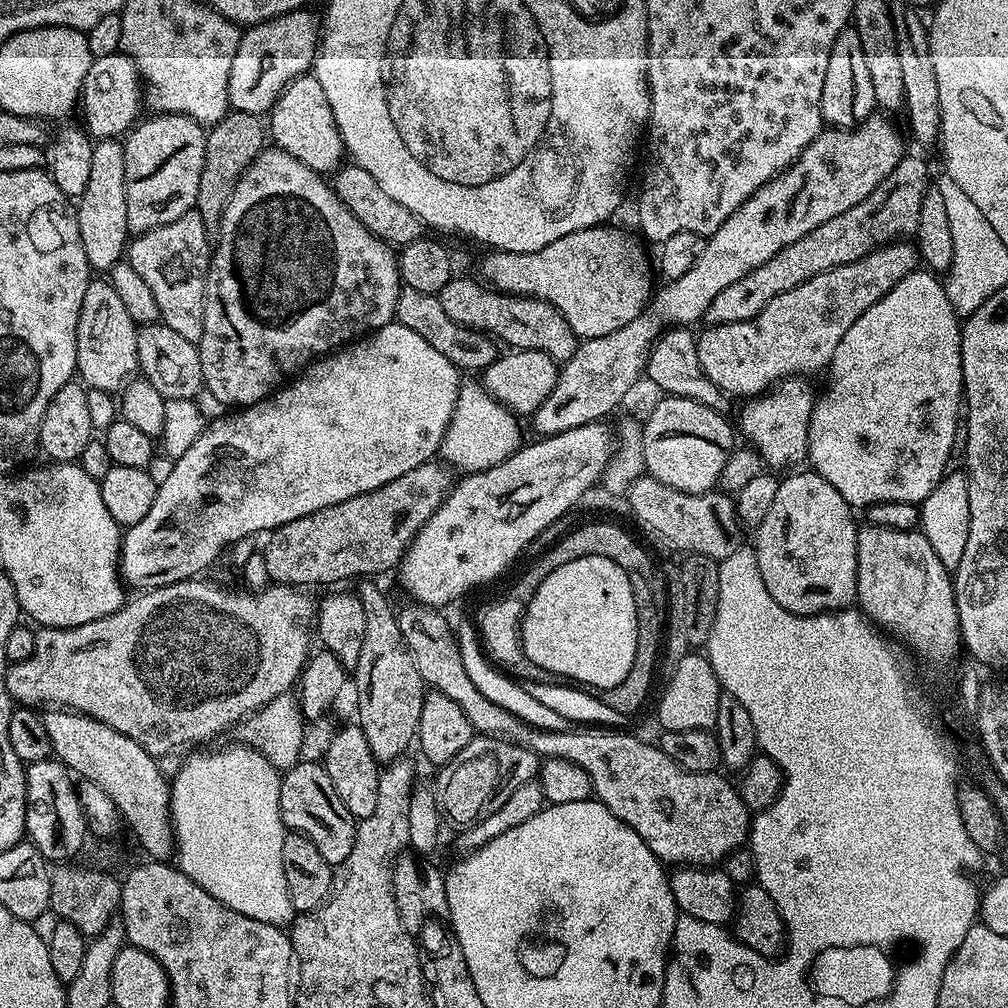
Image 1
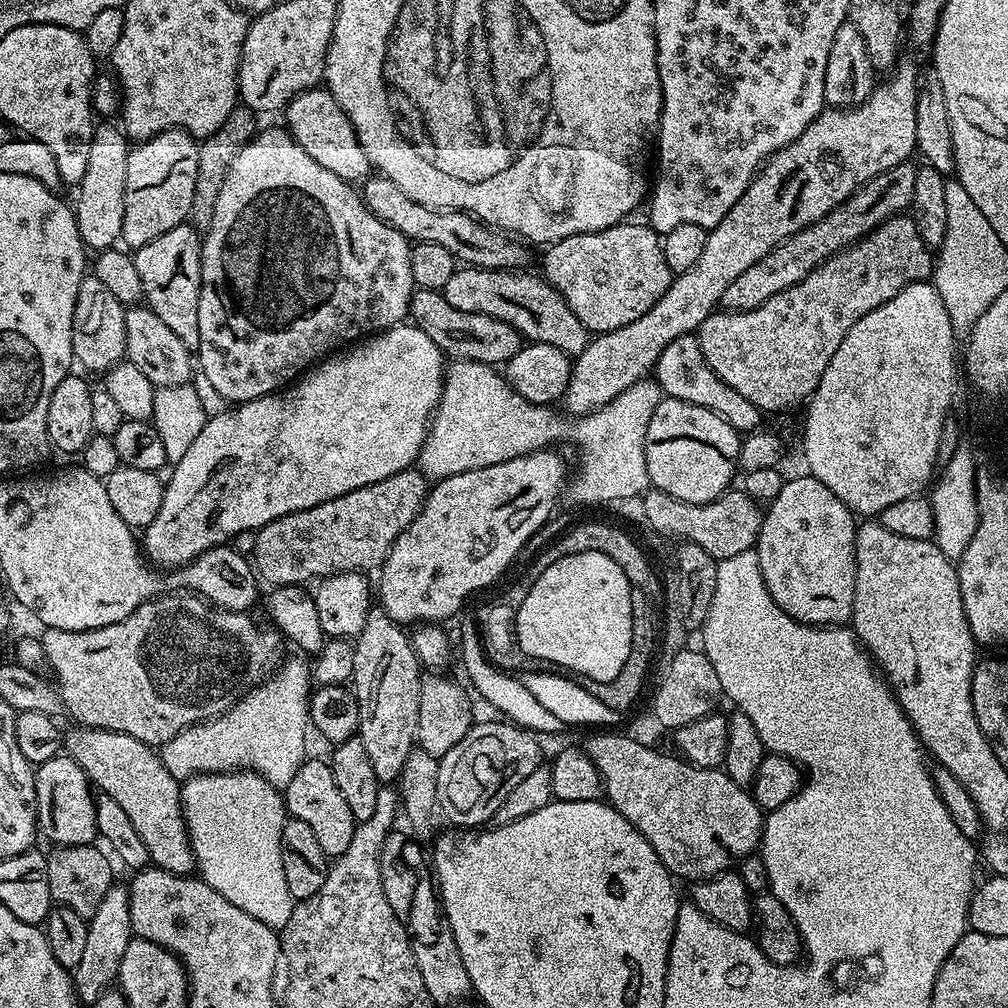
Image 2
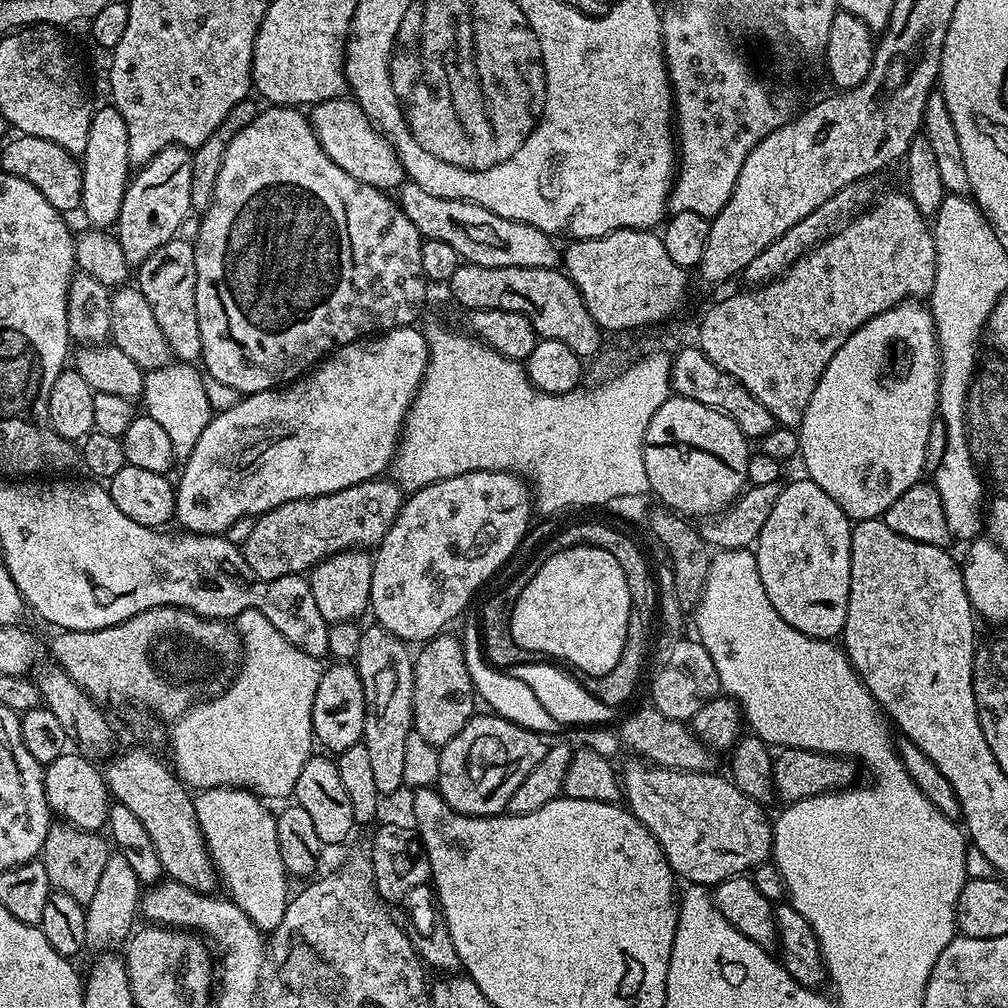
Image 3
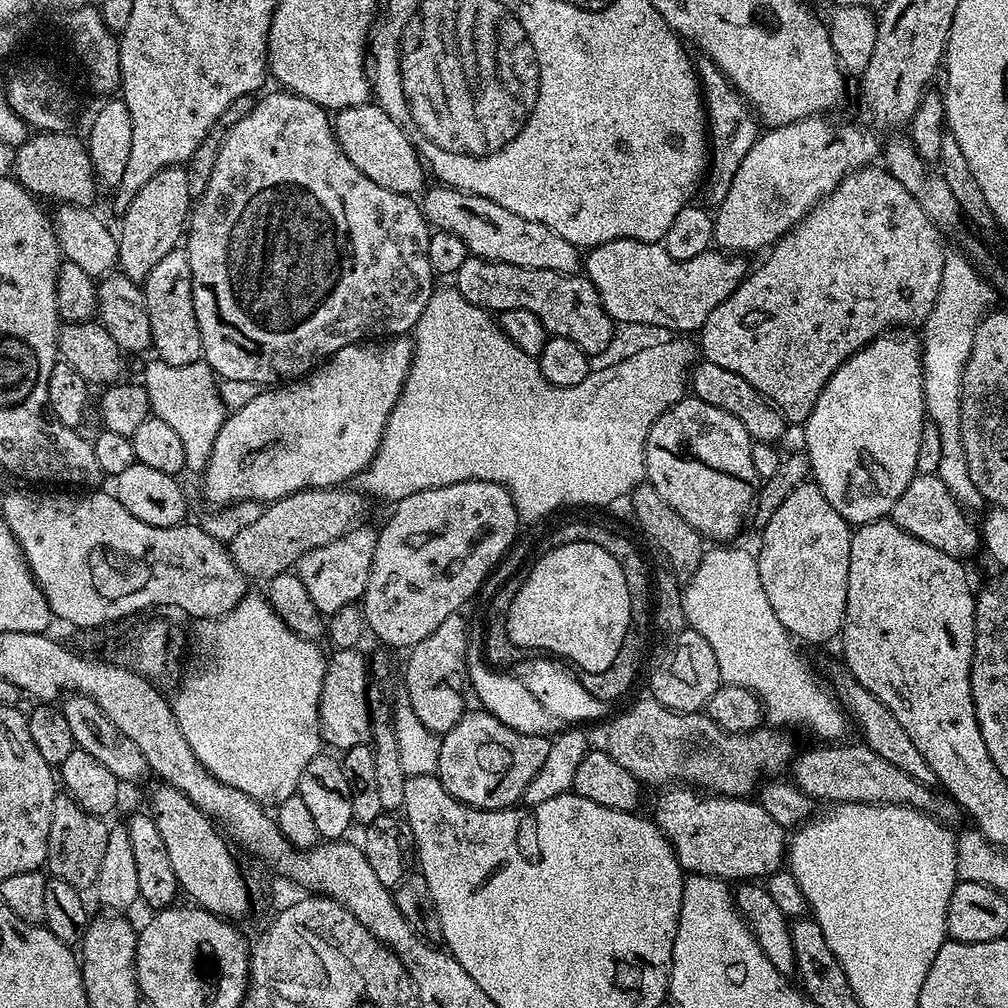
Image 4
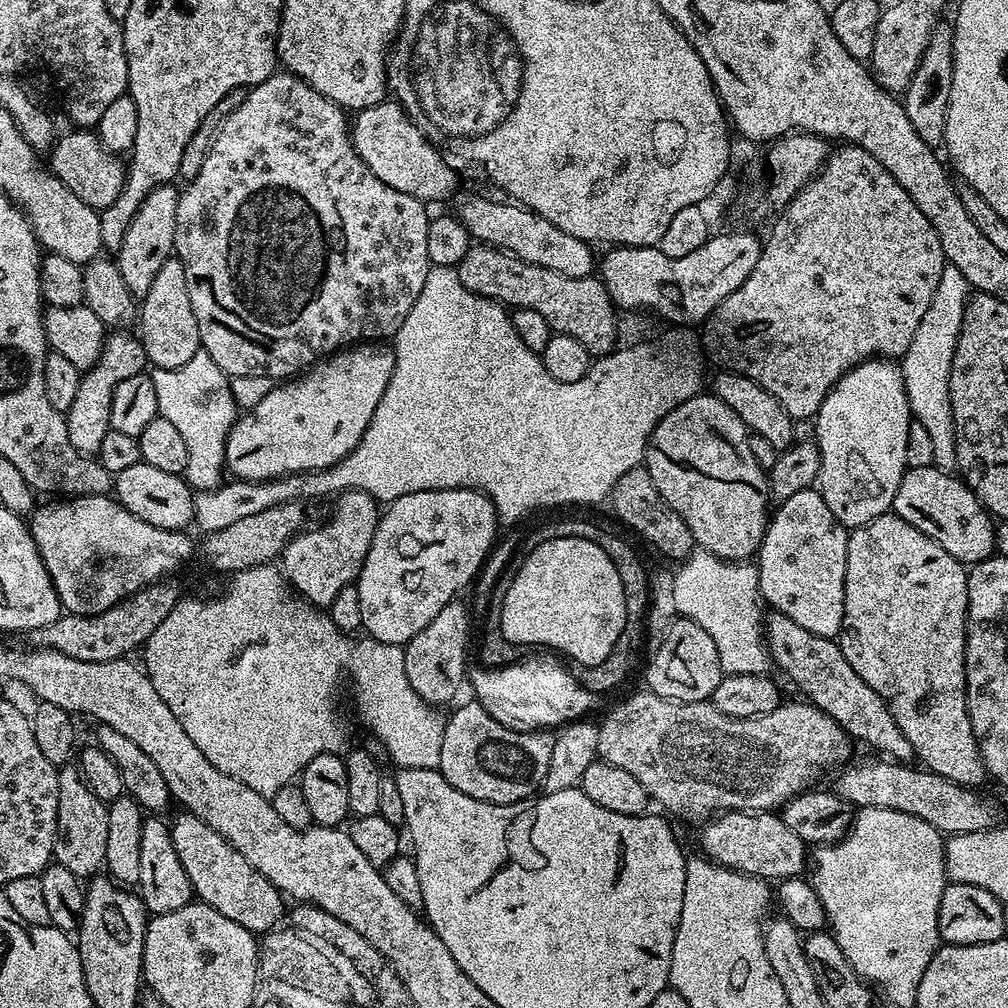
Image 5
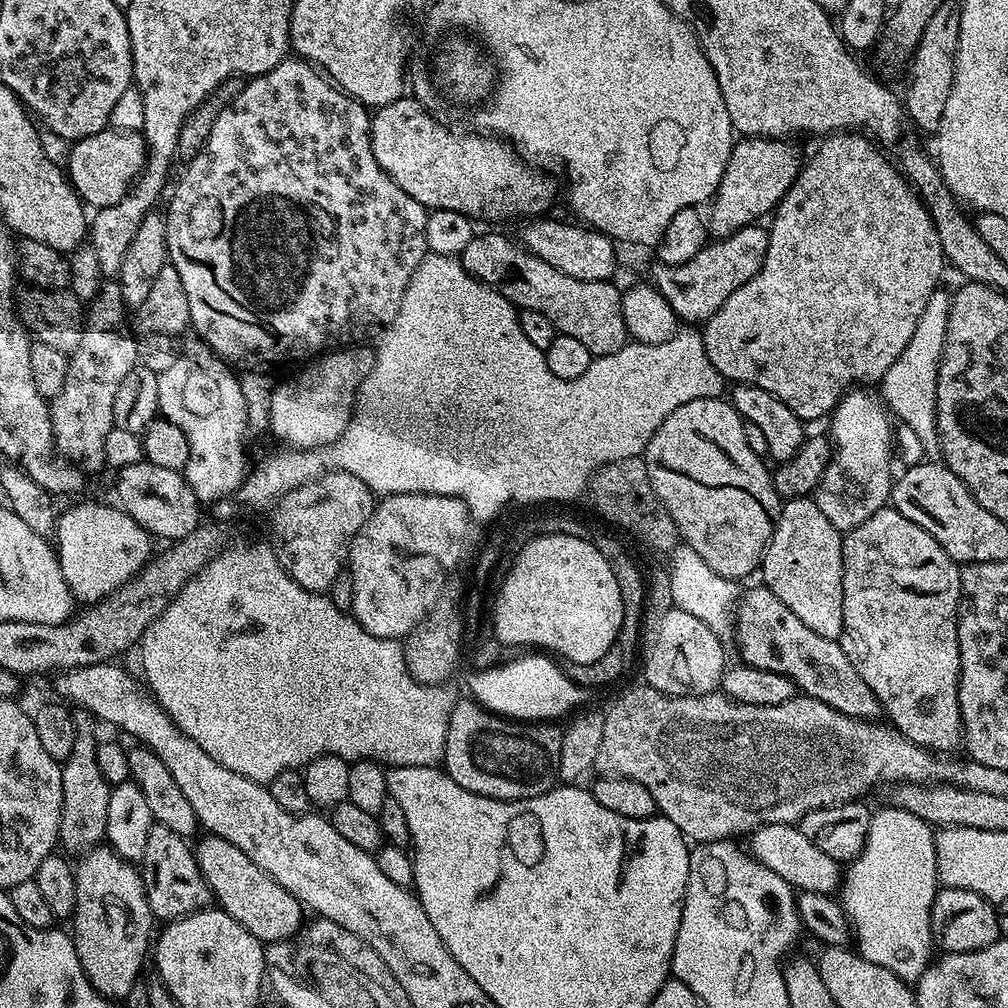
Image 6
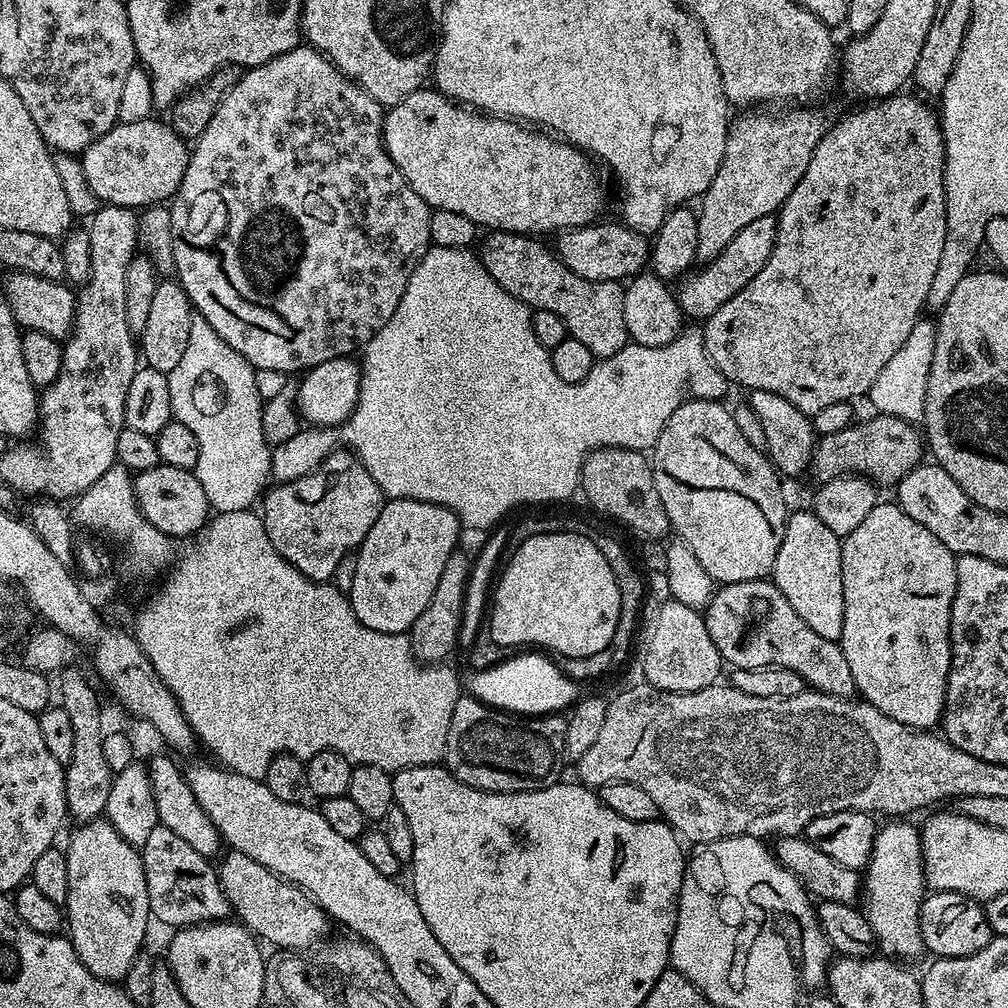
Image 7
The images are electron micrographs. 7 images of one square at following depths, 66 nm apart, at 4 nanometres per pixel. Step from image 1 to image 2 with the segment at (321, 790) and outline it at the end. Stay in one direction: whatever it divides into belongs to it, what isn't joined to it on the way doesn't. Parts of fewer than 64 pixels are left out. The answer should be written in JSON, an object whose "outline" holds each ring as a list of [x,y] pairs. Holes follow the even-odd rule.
{"outline":[[[305,759],[298,774],[294,774],[294,778],[290,778],[288,785],[282,789],[282,795],[287,815],[310,826],[310,831],[317,836],[325,856],[341,856],[346,846],[350,846],[358,821],[350,814],[350,806],[346,806],[346,798],[342,798],[338,782],[334,782],[331,763]]]}

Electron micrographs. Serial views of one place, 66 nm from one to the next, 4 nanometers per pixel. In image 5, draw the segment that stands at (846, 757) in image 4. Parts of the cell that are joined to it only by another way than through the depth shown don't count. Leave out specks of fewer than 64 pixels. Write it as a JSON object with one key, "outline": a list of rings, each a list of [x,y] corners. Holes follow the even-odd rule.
{"outline":[[[872,758],[876,760],[864,760],[861,764],[849,763],[839,769],[840,777],[836,780],[834,791],[836,795],[857,809],[881,808],[882,810],[898,810],[902,814],[910,814],[914,818],[922,818],[922,822],[930,822],[934,830],[938,830],[945,837],[957,836],[958,834],[974,834],[975,832],[989,832],[997,827],[996,808],[984,796],[979,796],[979,791],[971,787],[955,784],[938,774],[925,770],[923,767],[908,768],[907,763],[893,762],[888,758]]]}

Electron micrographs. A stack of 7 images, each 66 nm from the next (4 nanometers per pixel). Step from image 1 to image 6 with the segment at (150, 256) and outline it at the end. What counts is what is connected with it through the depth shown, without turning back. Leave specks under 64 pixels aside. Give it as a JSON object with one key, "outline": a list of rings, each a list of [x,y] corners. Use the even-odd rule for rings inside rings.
{"outline":[[[167,263],[158,274],[145,305],[137,309],[134,314],[134,335],[139,363],[158,374],[170,370],[170,366],[178,362],[185,347],[184,335],[192,331],[190,302],[186,302],[186,289],[182,287],[182,278],[178,278],[178,270],[174,270],[174,266]]]}

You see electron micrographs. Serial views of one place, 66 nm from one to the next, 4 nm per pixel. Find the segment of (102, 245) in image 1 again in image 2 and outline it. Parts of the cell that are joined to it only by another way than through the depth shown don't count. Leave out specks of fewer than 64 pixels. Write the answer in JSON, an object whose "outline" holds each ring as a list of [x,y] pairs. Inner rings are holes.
{"outline":[[[112,122],[101,123],[90,142],[90,159],[86,165],[86,178],[78,186],[80,192],[74,199],[76,225],[85,245],[89,249],[107,250],[120,240],[122,234],[122,214],[126,194],[126,166],[130,141],[119,127]]]}

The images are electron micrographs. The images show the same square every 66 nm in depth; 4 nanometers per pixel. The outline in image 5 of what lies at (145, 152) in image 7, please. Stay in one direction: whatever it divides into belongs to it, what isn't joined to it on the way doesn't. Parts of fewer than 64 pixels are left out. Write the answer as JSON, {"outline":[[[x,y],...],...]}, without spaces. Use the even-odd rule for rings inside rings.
{"outline":[[[71,130],[57,139],[50,149],[52,156],[51,175],[63,182],[82,202],[97,210],[110,206],[124,185],[126,164],[117,153],[104,146],[99,135],[92,130]]]}

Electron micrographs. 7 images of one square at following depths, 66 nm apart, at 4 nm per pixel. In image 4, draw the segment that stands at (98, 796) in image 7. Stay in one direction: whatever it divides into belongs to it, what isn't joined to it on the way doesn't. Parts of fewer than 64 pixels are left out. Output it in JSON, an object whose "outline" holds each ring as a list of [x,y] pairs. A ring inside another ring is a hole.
{"outline":[[[67,794],[57,795],[54,814],[50,814],[47,871],[55,879],[70,882],[70,886],[81,890],[91,889],[98,878],[98,870],[102,870],[108,830],[109,825],[101,817],[90,815],[77,800]]]}

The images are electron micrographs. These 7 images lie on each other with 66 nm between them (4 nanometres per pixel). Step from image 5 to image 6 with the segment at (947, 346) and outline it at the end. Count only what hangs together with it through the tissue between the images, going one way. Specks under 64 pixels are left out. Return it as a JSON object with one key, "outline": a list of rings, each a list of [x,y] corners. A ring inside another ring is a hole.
{"outline":[[[938,290],[930,294],[930,302],[926,302],[926,310],[918,318],[918,326],[914,326],[914,334],[910,342],[906,342],[906,350],[898,354],[898,362],[886,370],[878,384],[878,392],[889,413],[897,421],[900,420],[916,435],[918,443],[924,447],[925,457],[940,456],[940,439],[938,438],[938,422],[936,421],[936,395],[938,394],[938,370],[942,359],[942,350],[946,342],[948,315],[952,309],[952,296]]]}

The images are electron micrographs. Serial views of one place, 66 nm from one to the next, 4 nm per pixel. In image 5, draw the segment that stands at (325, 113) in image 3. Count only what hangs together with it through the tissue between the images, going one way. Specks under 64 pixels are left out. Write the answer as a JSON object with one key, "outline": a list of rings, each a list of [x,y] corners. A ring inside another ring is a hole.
{"outline":[[[396,102],[359,109],[355,113],[356,120],[354,116],[350,124],[352,144],[362,162],[366,162],[366,166],[386,182],[386,186],[394,186],[394,190],[425,202],[444,200],[456,188],[456,172],[407,115],[411,116]]]}

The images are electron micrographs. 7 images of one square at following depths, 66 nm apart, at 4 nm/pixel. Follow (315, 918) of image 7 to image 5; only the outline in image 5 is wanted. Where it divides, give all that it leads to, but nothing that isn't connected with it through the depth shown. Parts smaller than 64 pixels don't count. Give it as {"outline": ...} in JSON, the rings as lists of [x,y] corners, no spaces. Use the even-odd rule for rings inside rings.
{"outline":[[[187,810],[177,811],[176,821],[171,821],[170,831],[174,850],[178,854],[178,862],[182,862],[182,870],[186,870],[186,878],[190,878],[190,886],[195,899],[202,904],[208,904],[218,914],[226,914],[226,918],[234,918],[238,926],[246,926],[253,934],[263,934],[272,931],[282,919],[280,899],[282,893],[222,834],[210,830],[202,818]]]}

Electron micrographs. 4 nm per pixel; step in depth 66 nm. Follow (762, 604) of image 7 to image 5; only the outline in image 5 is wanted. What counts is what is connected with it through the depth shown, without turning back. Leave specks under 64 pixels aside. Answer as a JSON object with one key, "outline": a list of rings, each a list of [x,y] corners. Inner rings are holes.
{"outline":[[[769,611],[762,624],[762,631],[768,646],[771,663],[776,664],[804,691],[803,699],[814,707],[820,708],[834,722],[838,722],[848,731],[855,741],[869,744],[873,753],[883,754],[896,762],[908,762],[914,753],[910,741],[898,730],[898,722],[894,722],[894,714],[878,698],[875,690],[870,690],[858,674],[854,674],[854,666],[846,662],[846,654],[842,654],[839,643],[835,639],[818,634],[810,634],[810,630],[802,630],[798,622],[786,618],[786,614]]]}

